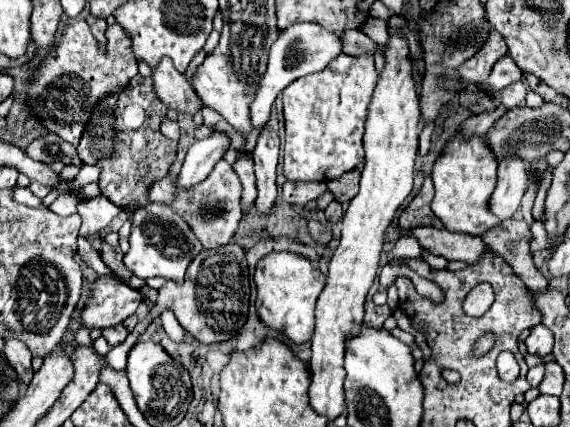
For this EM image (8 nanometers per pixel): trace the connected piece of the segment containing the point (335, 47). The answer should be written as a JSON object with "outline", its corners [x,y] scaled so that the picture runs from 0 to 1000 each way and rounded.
{"outline":[[[532,52],[532,56],[514,56],[507,66],[500,66],[489,89],[482,94],[482,103],[475,108],[472,122],[472,150],[468,150],[468,169],[454,192],[454,211],[447,220],[447,234],[440,239],[440,281],[444,281],[444,300],[458,300],[468,281],[472,281],[472,262],[475,262],[475,244],[482,239],[486,220],[507,201],[514,187],[532,183],[539,173],[553,173],[563,169],[581,141],[588,141],[595,126],[602,126],[602,94],[595,75],[577,75],[570,66],[563,66],[563,56],[549,56],[549,52]]]}

